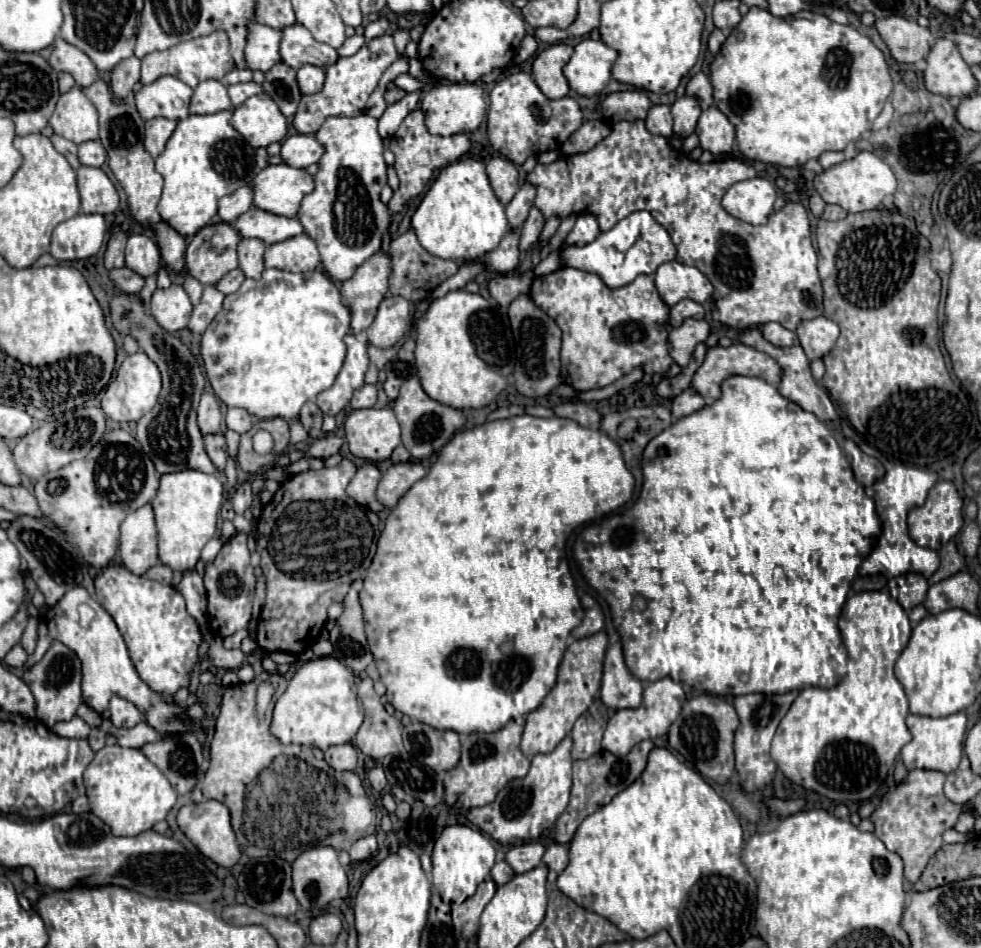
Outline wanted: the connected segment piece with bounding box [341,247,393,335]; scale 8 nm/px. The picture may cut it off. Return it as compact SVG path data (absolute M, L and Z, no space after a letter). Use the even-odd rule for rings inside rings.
M381 247L371 255L353 277L343 281L341 293L351 309L351 333L357 335L365 331L377 313L379 303L389 291L389 275L393 271L393 261L389 251Z

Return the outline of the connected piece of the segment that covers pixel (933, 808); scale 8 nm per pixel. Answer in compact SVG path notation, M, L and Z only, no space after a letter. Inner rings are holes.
M913 769L907 777L889 789L881 799L881 817L879 807L873 811L871 821L875 825L875 835L885 843L885 847L897 853L905 863L905 879L915 885L929 861L931 855L943 845L943 831L953 829L965 813L965 805L951 803L943 795L943 773ZM881 829L881 831L879 831Z

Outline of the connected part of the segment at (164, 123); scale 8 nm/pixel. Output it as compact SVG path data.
M155 117L151 121L147 121L147 129L145 129L145 149L157 157L163 149L167 139L171 137L171 133L175 131L177 121L165 119L165 117Z

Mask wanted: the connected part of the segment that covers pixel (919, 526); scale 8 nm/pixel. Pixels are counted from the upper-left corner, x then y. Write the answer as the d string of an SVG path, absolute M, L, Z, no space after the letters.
M937 481L933 485L933 489L929 491L929 497L927 497L925 505L923 507L915 507L909 513L907 523L909 523L911 539L917 545L921 545L921 547L939 551L949 539L953 539L961 531L961 527L963 527L961 509L963 509L963 499L959 497L955 485L951 481Z

